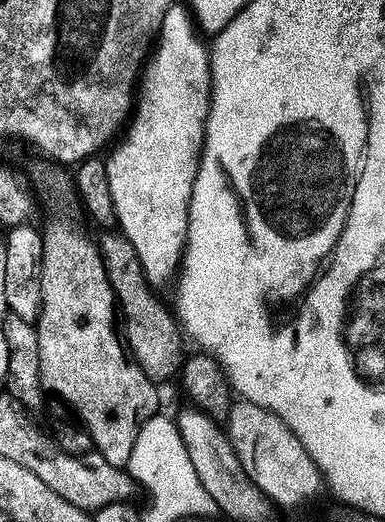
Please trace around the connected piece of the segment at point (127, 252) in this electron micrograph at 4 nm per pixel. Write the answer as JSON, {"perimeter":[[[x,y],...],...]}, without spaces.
{"perimeter":[[[117,233],[103,235],[105,236],[99,239],[100,251],[110,283],[114,287],[122,320],[123,317],[125,319],[123,335],[130,356],[156,385],[164,385],[163,383],[169,382],[174,376],[176,378],[182,372],[185,361],[185,337],[182,328],[176,316],[172,312],[170,314],[156,296],[158,294],[148,281],[132,243]]]}

